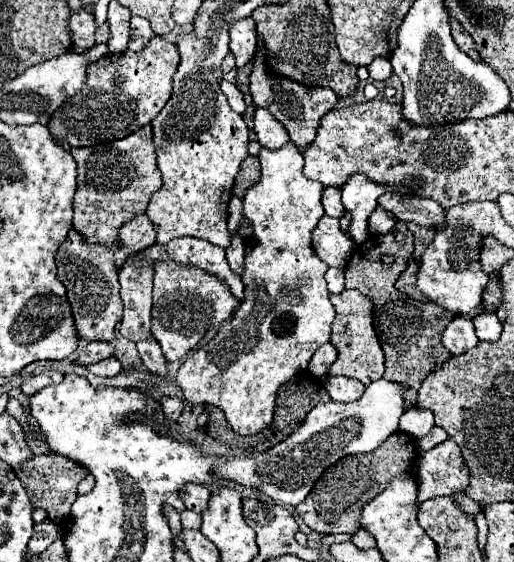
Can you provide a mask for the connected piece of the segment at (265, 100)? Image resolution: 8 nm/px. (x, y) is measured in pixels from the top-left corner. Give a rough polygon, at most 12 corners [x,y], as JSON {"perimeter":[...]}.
{"perimeter":[[256,58],[250,92],[300,152],[338,104],[328,88],[272,78]]}

